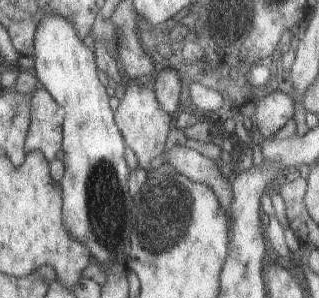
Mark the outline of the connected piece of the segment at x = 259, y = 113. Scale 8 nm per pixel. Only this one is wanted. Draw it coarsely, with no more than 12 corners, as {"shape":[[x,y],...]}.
{"shape":[[281,90],[259,98],[253,122],[265,140],[293,116],[295,102]]}

